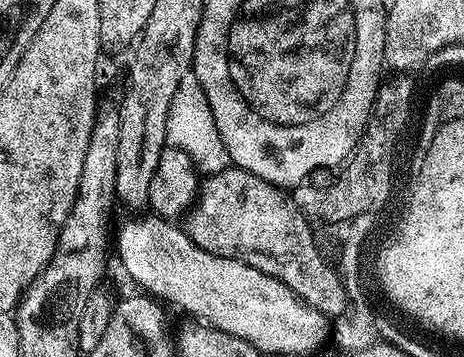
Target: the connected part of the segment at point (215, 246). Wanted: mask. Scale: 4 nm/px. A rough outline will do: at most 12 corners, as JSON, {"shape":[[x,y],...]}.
{"shape":[[203,179],[186,233],[335,320],[337,267],[281,187]]}

